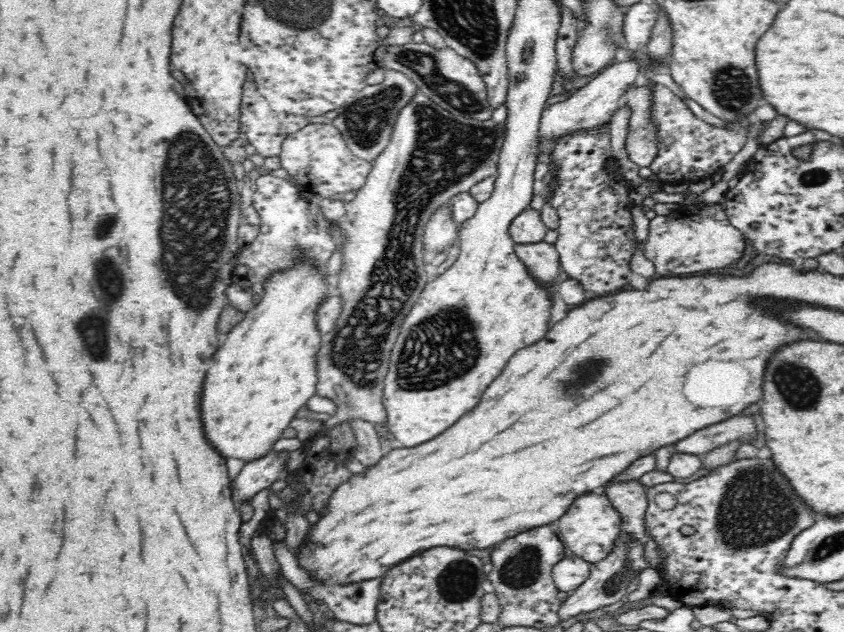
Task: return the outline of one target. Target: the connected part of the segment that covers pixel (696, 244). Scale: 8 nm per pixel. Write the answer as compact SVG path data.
M700 202L681 205L668 216L657 215L651 220L643 251L646 259L654 263L656 276L666 277L724 268L742 258L744 242L745 236L730 224L722 203L706 206Z

